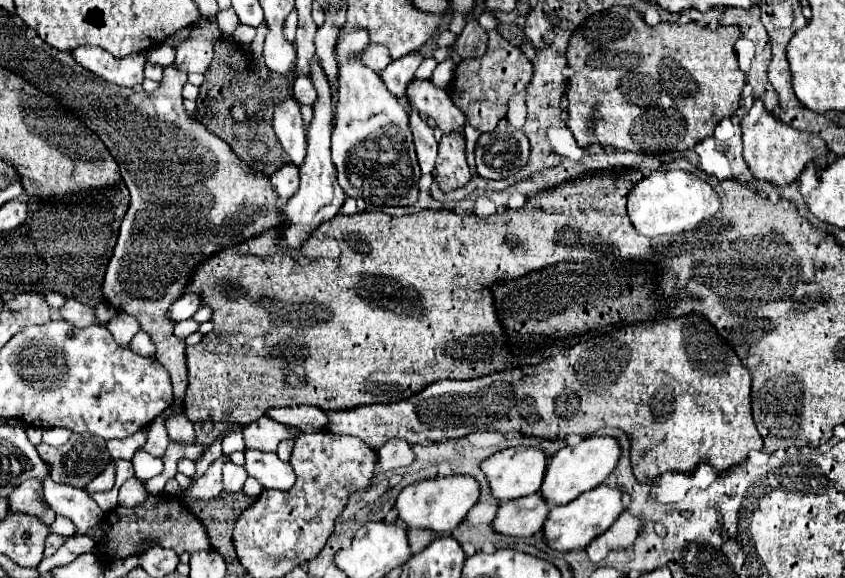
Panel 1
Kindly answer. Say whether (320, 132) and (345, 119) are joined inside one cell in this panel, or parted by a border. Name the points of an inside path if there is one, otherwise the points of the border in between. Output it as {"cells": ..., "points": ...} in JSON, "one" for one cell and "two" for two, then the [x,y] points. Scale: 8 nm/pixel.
{"cells":"two","points":[[334,87],[335,118],[333,120],[333,130],[331,130],[331,158],[338,170],[340,187],[344,188],[347,195],[347,199],[341,209]]}

